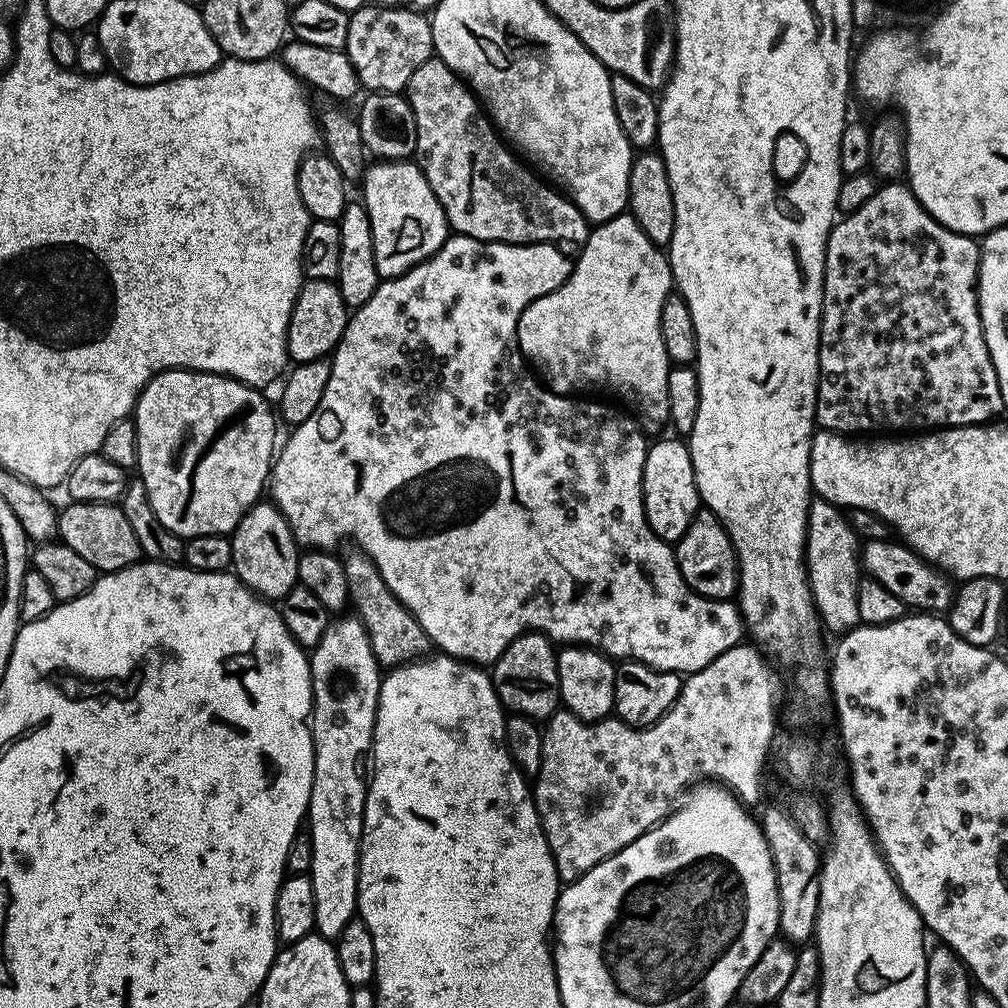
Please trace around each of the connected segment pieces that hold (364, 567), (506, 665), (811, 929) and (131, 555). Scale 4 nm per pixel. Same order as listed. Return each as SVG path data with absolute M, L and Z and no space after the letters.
M351 550L343 553L344 569L346 570L346 586L348 598L355 615L362 622L366 634L370 638L370 650L374 650L374 658L381 669L391 670L401 664L410 664L427 657L433 651L432 639L418 626L418 618L406 610L406 606L386 586L386 578L378 570L378 566L364 552Z
M525 632L491 665L490 675L496 686L501 704L509 713L528 716L537 722L547 721L558 711L560 702L560 679L558 678L557 649L553 641L540 632Z
M780 808L766 809L764 820L762 816L762 827L778 882L779 935L793 946L807 945L816 935L821 853L817 845L810 843L802 830L798 830L798 826L785 809L784 812Z
M68 502L65 505L65 508L59 509L56 517L59 543L70 546L70 550L75 550L81 558L86 558L86 562L90 562L90 566L94 566L97 573L117 572L123 568L129 568L132 564L141 563L142 553L138 546L138 538L130 527L130 521L126 519L126 514L115 503Z

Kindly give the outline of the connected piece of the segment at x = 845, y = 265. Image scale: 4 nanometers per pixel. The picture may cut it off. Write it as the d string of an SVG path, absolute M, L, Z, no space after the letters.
M888 182L877 187L874 198L870 202L862 202L858 210L847 213L843 218L837 219L832 225L832 232L828 235L828 245L826 246L826 258L824 259L824 305L820 315L820 383L816 389L816 415L815 423L821 429L841 434L904 434L909 430L935 430L937 428L965 428L968 424L986 424L997 419L996 416L1006 402L1002 398L1002 390L998 382L998 374L994 370L994 362L990 358L990 350L986 346L984 337L984 327L980 321L980 303L976 297L976 276L980 272L980 244L973 237L964 236L960 232L950 230L942 226L931 214L929 214L918 202L918 198L913 194L911 188L904 182Z

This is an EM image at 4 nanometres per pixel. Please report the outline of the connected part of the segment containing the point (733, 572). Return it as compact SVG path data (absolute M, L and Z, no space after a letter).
M701 507L697 511L684 537L675 541L674 551L678 566L682 570L682 578L699 596L705 596L708 600L732 600L737 595L740 587L740 562L736 559L736 551L730 542L728 532L710 509Z

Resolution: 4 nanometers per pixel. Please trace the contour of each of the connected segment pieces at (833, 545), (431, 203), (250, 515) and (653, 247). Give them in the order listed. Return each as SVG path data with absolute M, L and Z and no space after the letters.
M816 498L809 503L804 563L808 570L812 603L816 606L821 625L835 634L852 631L861 623L858 614L858 586L862 579L862 541L847 515L828 500Z
M382 160L365 167L362 203L374 234L374 262L382 278L401 276L439 252L450 235L448 219L420 165L408 160Z
M257 502L238 522L235 532L231 533L232 541L232 568L234 574L246 587L251 588L257 596L263 596L269 601L279 601L284 595L295 586L298 581L298 562L300 561L300 552L296 539L292 536L290 526L286 518L276 509L275 504L271 502Z
M621 214L614 217L613 220L607 220L605 224L595 225L589 231L588 241L586 241L583 248L579 249L577 256L580 257L574 260L574 263L571 265L568 279L564 281L563 286L557 292L551 292L542 298L532 300L530 306L526 306L526 310L522 310L522 314L518 318L518 330L516 331L516 342L520 346L520 352L524 355L525 361L538 373L539 379L546 382L547 387L551 388L554 392L561 394L584 394L587 393L584 392L587 388L609 388L618 399L625 400L629 404L627 407L645 425L665 423L668 420L666 378L668 377L670 361L666 354L666 346L662 346L660 319L662 318L662 302L666 302L668 293L673 291L674 288L672 267L668 264L667 255L661 251L653 240L646 238L646 234L640 229L638 222L632 215Z

